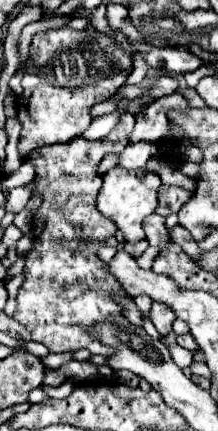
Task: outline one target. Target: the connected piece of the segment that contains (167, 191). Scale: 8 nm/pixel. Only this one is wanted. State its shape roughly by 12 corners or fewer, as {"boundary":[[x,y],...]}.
{"boundary":[[162,185],[156,212],[178,212],[192,194],[182,187]]}

